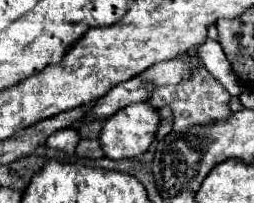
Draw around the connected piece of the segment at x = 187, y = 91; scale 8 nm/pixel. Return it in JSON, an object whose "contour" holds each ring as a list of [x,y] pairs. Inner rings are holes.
{"contour":[[[197,63],[191,69],[191,77],[179,81],[177,85],[155,85],[149,91],[149,103],[153,109],[163,109],[171,107],[173,111],[173,131],[175,133],[185,133],[185,129],[191,129],[193,125],[207,125],[207,123],[217,123],[217,121],[227,121],[231,117],[231,107],[229,107],[229,91],[205,69],[203,63]]]}

